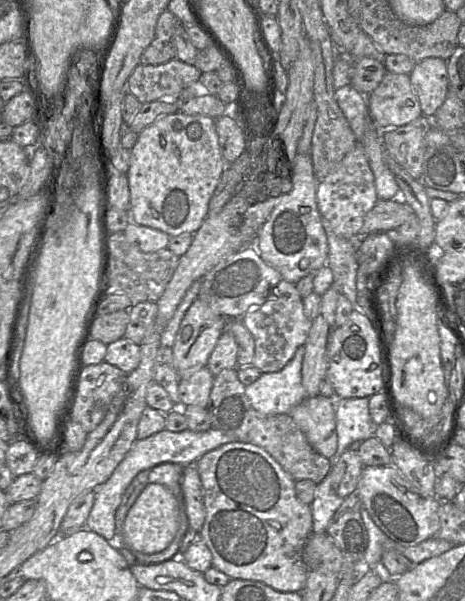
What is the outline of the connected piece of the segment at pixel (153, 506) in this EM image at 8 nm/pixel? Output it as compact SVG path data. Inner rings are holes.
M149 484L129 510L123 526L123 547L143 554L158 554L169 547L179 527L179 505L173 493L160 484Z

